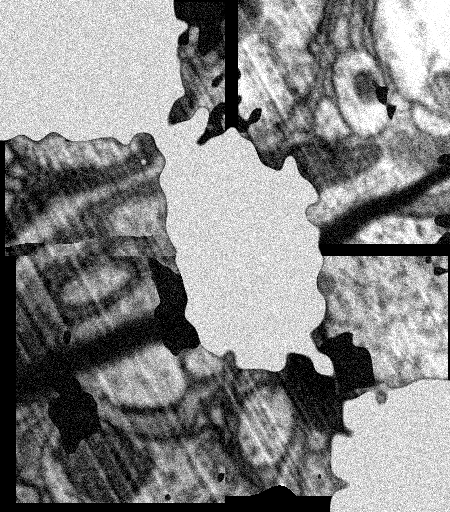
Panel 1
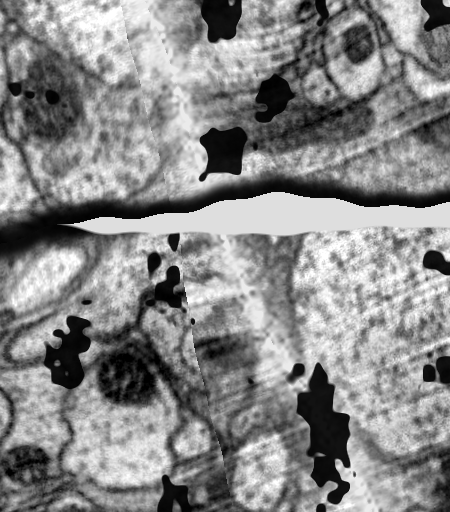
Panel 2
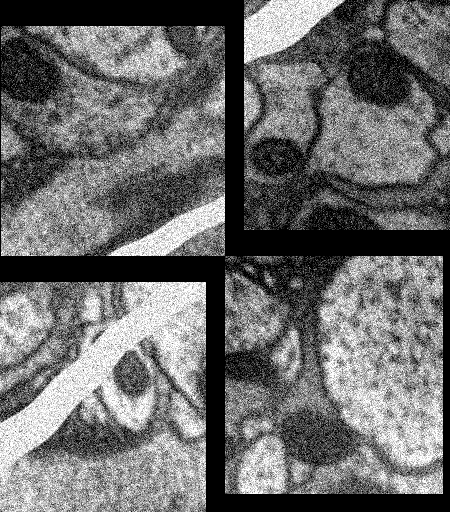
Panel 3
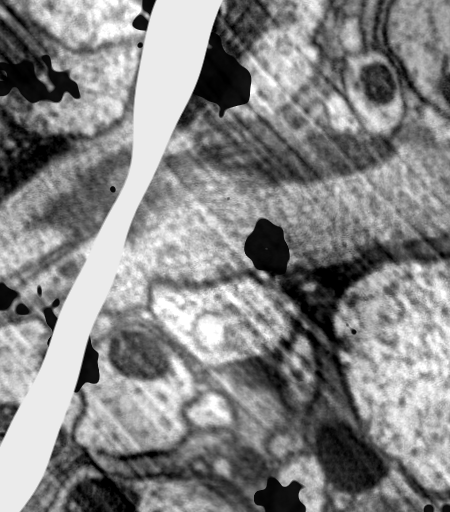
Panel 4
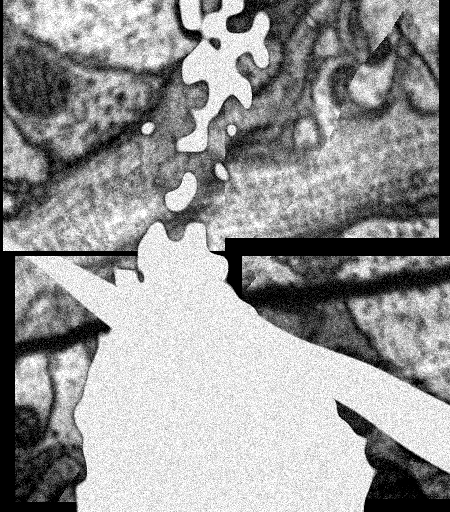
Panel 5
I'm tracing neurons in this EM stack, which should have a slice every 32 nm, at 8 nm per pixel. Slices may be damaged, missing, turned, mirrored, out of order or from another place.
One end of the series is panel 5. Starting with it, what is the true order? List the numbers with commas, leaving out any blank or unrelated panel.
5, 3, 4, 2, 1

